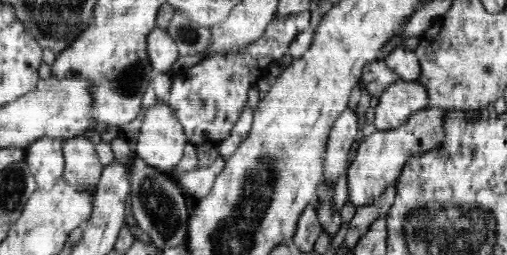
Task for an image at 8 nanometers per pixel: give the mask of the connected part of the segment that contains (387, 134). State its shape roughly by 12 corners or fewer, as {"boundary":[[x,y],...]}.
{"boundary":[[448,109],[416,111],[359,143],[349,201],[380,199],[404,164],[443,140]]}

